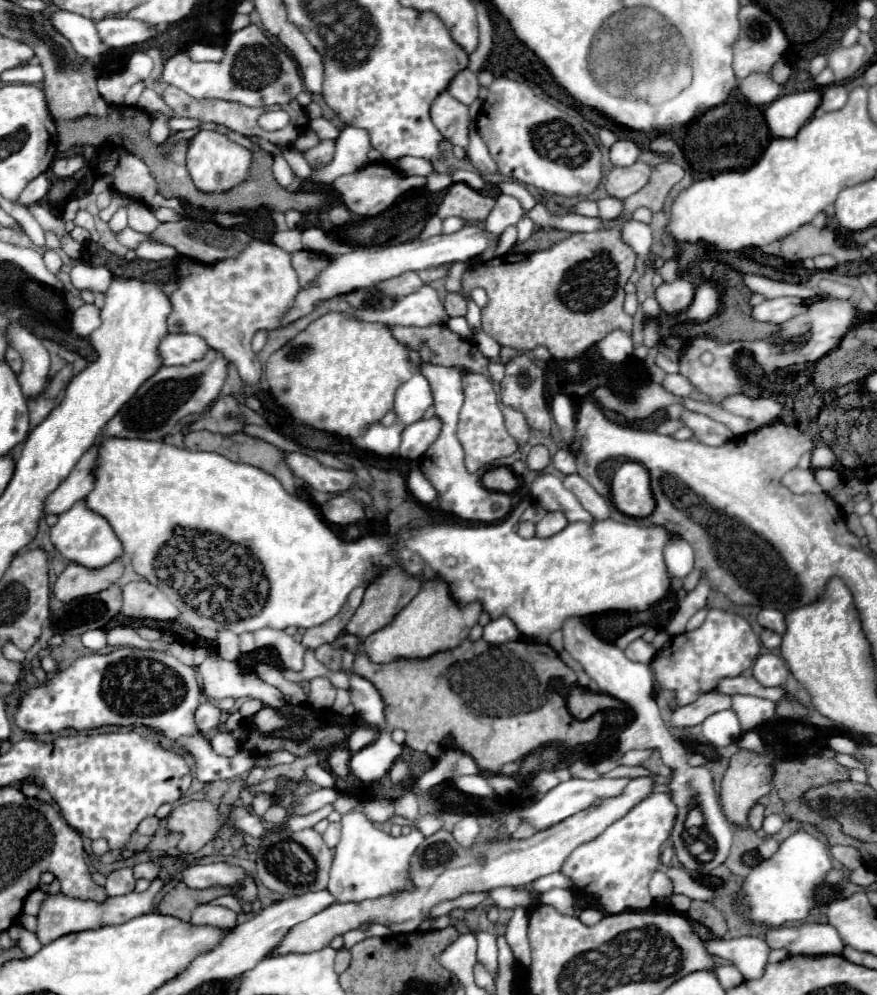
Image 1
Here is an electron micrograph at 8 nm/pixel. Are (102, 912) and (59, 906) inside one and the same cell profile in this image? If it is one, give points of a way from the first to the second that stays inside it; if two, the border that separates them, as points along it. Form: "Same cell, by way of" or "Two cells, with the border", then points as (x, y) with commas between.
Same cell, by way of (81, 908)

